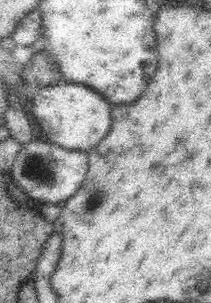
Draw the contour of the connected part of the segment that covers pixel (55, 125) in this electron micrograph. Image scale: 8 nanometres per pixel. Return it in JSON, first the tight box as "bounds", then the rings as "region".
{"bounds":[29,81,112,152],"region":[[[67,81],[41,88],[29,101],[31,114],[45,132],[47,141],[65,150],[88,152],[107,136],[112,125],[112,104],[95,89],[80,83]]]}

